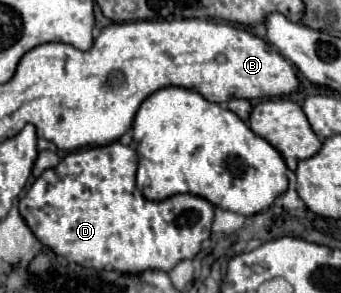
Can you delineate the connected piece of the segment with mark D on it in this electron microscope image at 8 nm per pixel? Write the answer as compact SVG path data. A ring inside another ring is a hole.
M119 141L69 153L57 167L47 169L31 185L19 201L19 213L43 247L49 247L55 255L81 267L119 273L141 273L147 269L171 271L179 261L193 259L199 253L201 243L209 239L213 205L207 199L189 193L179 193L159 203L145 199L135 185L137 161L139 157L133 147Z

